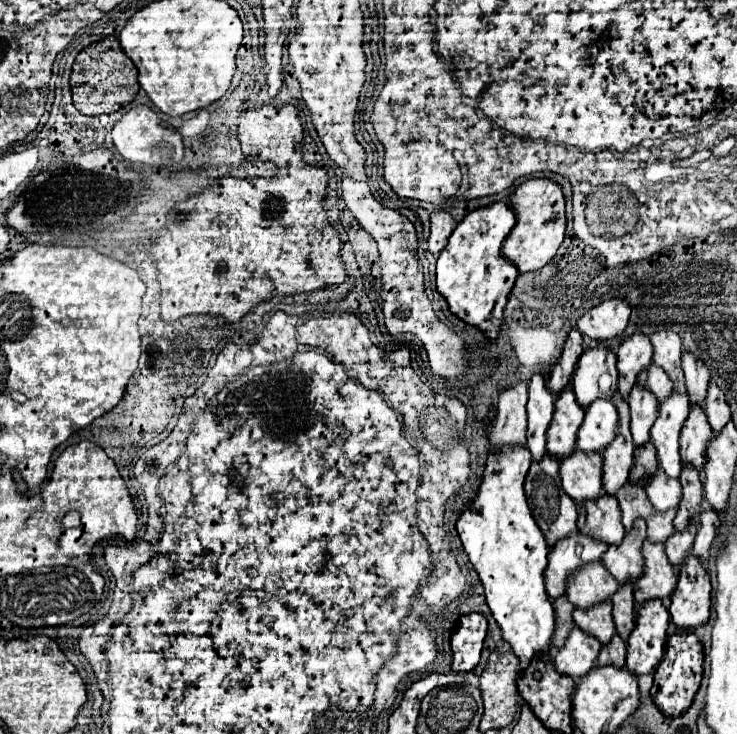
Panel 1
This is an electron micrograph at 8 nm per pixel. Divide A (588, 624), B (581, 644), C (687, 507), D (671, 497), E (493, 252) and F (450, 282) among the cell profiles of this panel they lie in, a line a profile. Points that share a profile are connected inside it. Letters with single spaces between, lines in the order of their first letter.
A
B
C
D
E F

